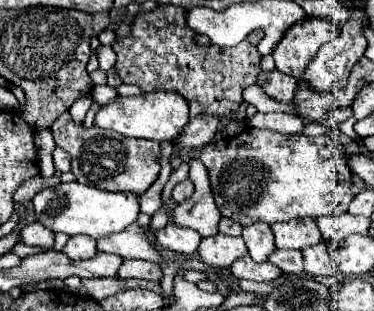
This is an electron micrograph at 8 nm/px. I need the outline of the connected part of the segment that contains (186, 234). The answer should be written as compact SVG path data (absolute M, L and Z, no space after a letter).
M170 222L168 226L164 226L162 230L156 232L156 238L168 250L182 252L182 254L194 254L202 236L192 232L190 228L180 228Z

